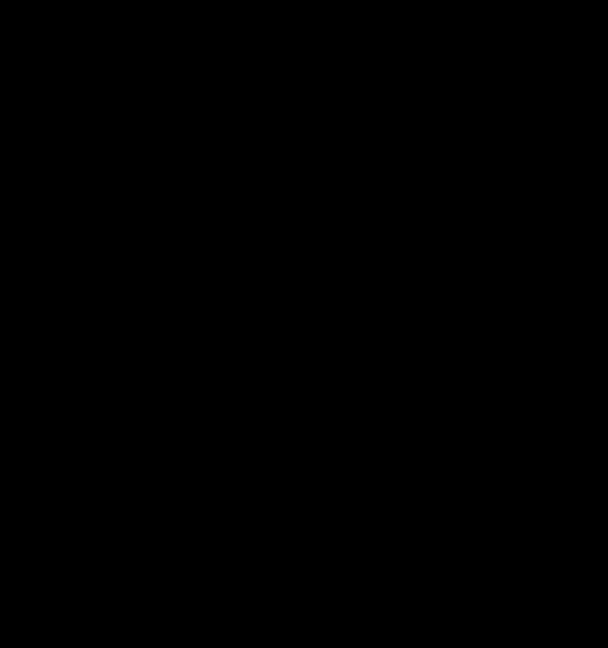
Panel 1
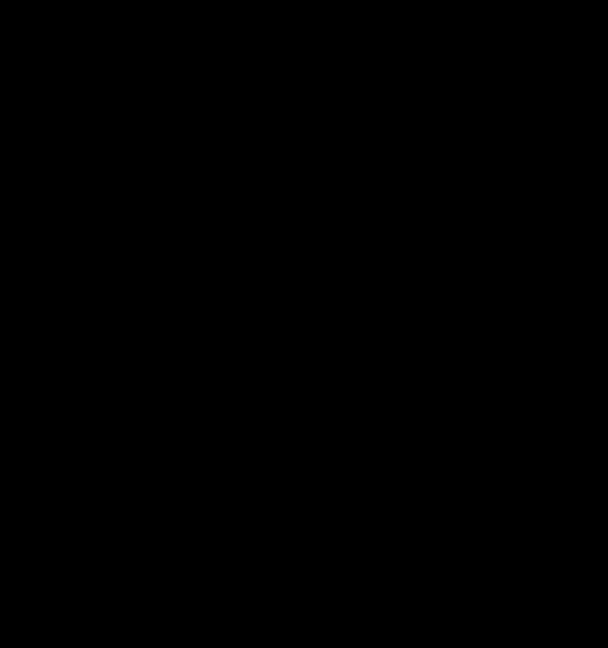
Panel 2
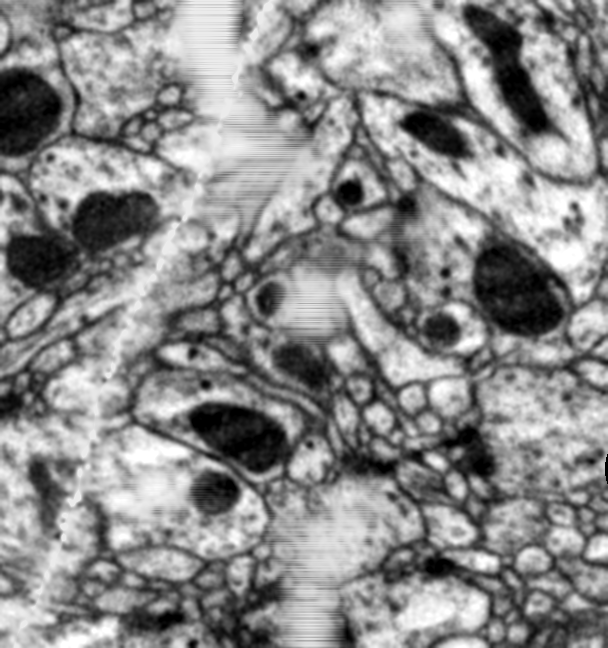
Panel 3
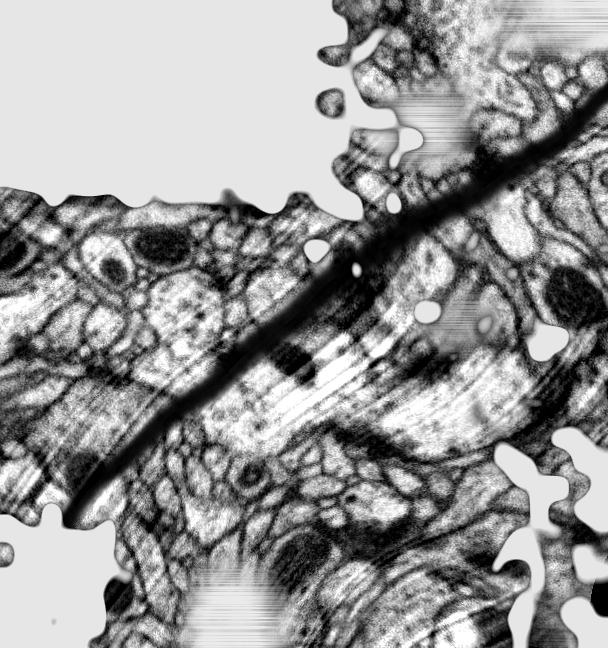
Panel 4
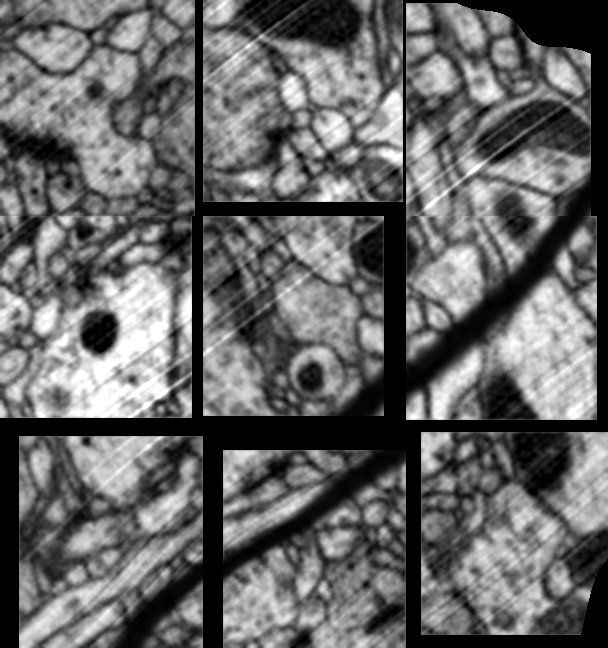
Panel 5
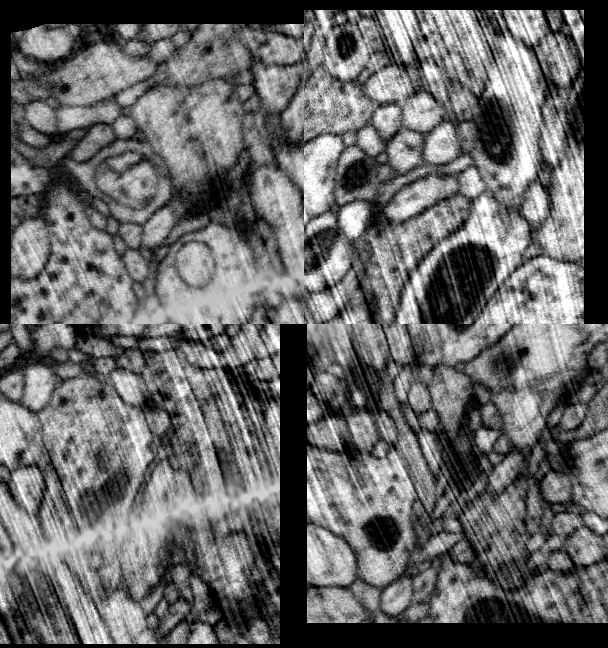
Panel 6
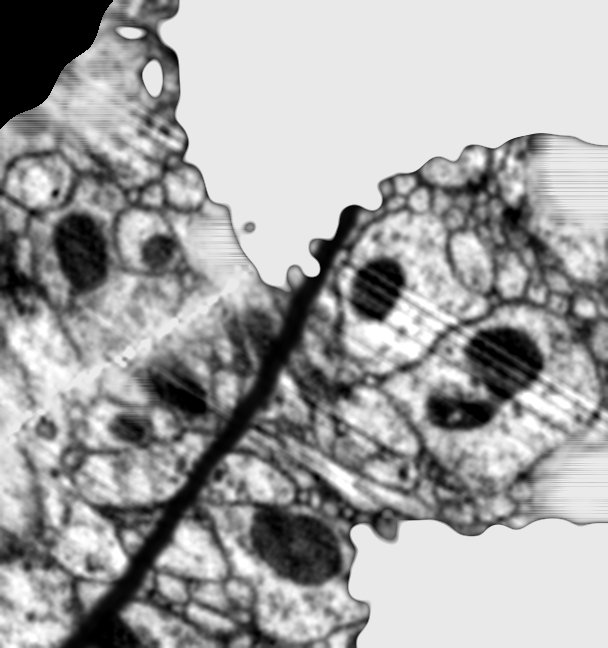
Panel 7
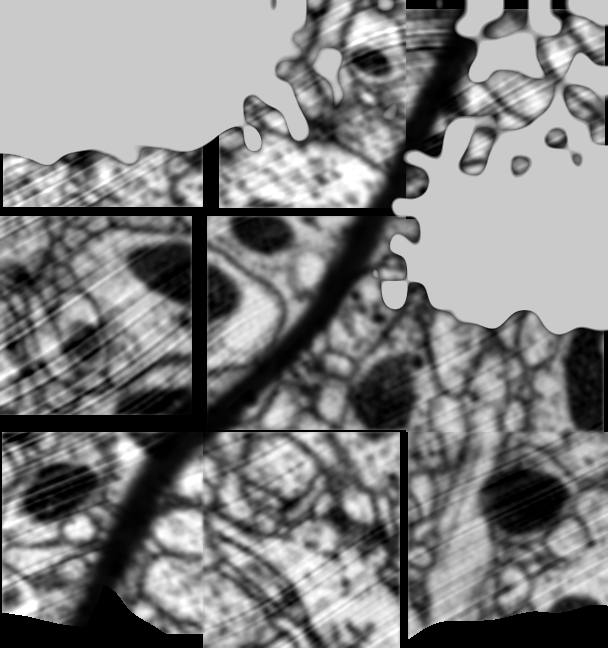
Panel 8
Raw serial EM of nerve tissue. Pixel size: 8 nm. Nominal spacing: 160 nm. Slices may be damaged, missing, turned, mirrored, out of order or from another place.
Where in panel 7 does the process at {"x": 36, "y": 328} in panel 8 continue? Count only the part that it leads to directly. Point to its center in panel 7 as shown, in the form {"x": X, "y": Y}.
{"x": 512, "y": 276}

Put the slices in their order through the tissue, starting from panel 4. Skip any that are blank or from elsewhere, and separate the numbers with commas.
4, 5, 6, 3, 7, 8

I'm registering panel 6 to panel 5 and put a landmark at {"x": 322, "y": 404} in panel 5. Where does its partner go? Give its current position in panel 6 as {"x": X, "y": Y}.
{"x": 367, "y": 23}

